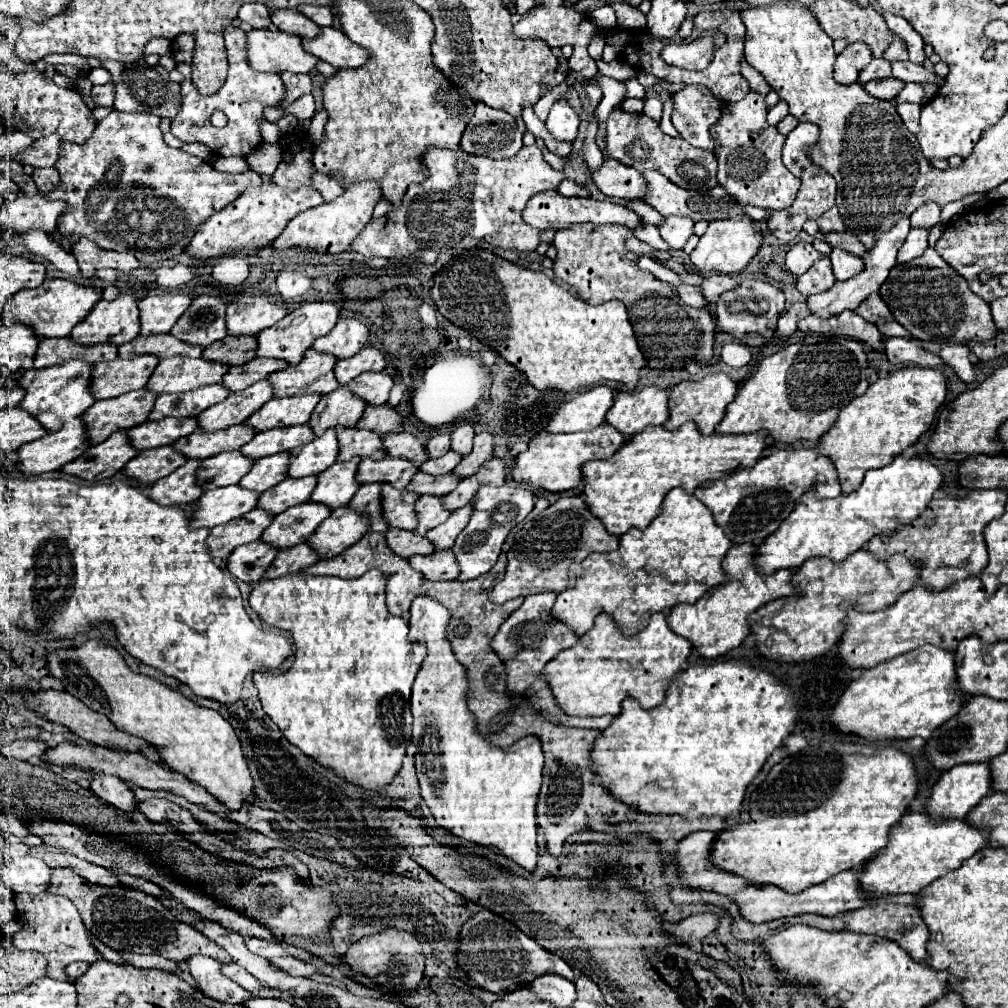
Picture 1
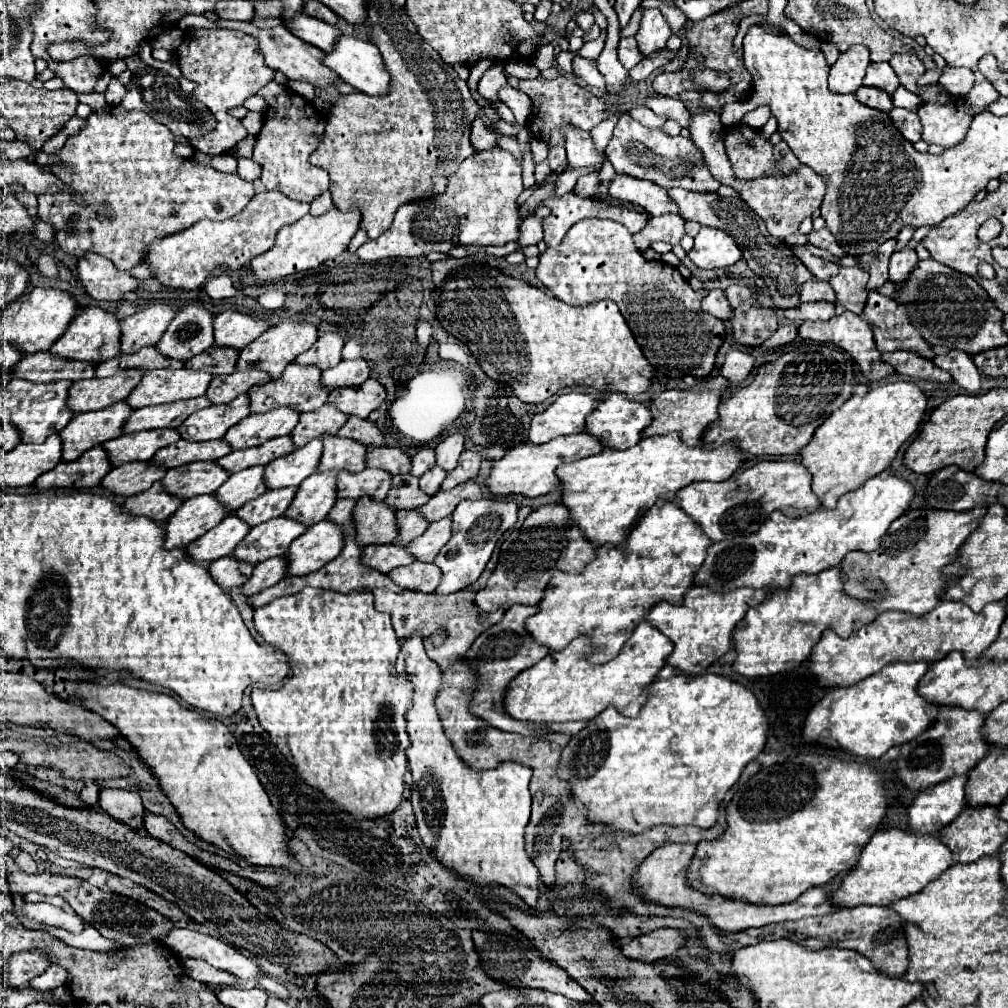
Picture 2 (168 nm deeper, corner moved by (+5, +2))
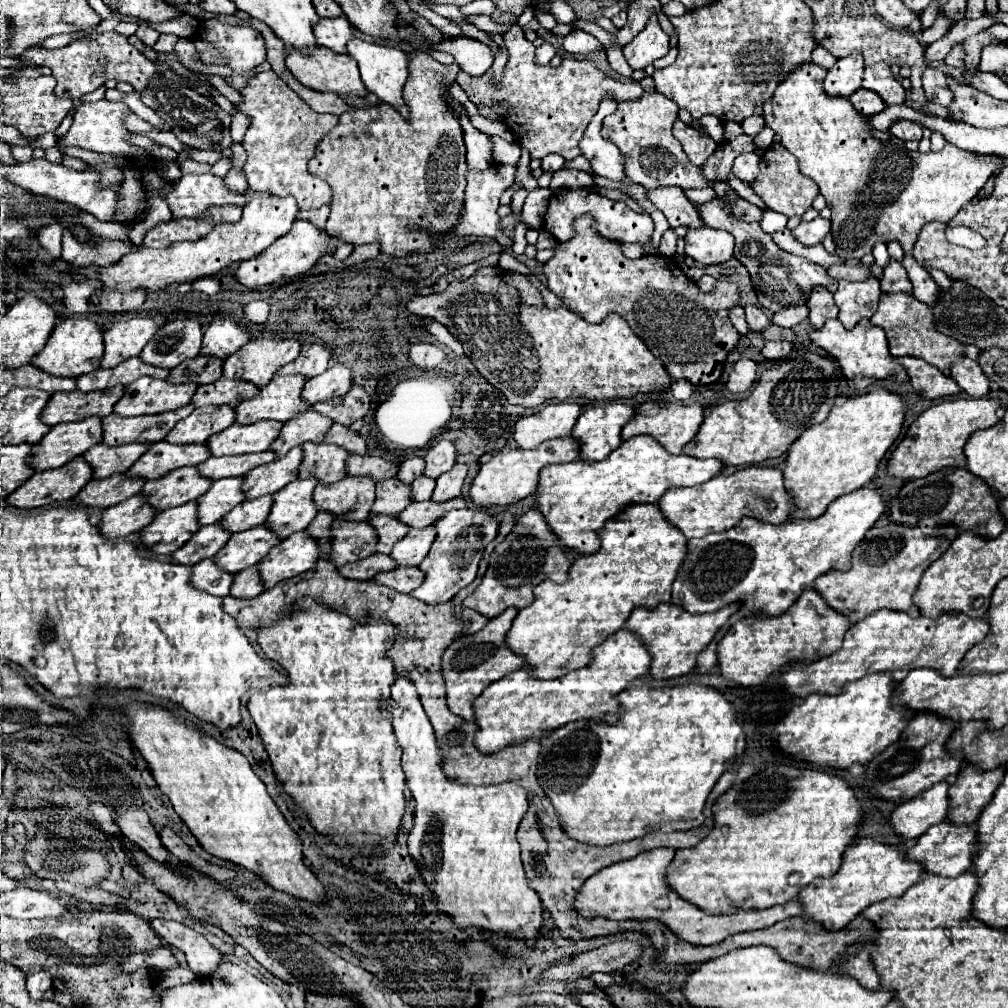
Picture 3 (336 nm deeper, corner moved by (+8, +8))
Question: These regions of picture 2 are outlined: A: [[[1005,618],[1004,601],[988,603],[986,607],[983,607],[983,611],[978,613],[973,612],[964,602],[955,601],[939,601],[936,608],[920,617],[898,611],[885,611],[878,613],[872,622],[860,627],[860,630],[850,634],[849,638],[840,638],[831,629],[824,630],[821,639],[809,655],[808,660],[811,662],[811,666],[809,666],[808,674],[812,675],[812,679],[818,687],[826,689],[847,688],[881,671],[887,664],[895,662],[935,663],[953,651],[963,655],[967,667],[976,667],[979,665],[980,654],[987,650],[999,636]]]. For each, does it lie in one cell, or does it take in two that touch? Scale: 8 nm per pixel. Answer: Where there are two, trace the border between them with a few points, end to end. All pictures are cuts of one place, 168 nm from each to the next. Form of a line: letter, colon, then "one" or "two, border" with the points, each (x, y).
A: one

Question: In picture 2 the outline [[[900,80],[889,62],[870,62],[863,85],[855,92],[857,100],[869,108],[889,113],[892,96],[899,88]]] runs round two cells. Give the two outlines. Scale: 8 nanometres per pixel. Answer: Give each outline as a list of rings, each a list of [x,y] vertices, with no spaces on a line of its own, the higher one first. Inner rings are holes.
[[[870,62],[863,85],[869,88],[878,88],[878,90],[887,92],[889,96],[893,96],[899,88],[900,80],[889,62]]]
[[[862,85],[854,95],[861,104],[880,112],[889,113],[894,107],[891,100],[892,96],[889,96],[883,90],[878,90],[878,88],[869,88]]]

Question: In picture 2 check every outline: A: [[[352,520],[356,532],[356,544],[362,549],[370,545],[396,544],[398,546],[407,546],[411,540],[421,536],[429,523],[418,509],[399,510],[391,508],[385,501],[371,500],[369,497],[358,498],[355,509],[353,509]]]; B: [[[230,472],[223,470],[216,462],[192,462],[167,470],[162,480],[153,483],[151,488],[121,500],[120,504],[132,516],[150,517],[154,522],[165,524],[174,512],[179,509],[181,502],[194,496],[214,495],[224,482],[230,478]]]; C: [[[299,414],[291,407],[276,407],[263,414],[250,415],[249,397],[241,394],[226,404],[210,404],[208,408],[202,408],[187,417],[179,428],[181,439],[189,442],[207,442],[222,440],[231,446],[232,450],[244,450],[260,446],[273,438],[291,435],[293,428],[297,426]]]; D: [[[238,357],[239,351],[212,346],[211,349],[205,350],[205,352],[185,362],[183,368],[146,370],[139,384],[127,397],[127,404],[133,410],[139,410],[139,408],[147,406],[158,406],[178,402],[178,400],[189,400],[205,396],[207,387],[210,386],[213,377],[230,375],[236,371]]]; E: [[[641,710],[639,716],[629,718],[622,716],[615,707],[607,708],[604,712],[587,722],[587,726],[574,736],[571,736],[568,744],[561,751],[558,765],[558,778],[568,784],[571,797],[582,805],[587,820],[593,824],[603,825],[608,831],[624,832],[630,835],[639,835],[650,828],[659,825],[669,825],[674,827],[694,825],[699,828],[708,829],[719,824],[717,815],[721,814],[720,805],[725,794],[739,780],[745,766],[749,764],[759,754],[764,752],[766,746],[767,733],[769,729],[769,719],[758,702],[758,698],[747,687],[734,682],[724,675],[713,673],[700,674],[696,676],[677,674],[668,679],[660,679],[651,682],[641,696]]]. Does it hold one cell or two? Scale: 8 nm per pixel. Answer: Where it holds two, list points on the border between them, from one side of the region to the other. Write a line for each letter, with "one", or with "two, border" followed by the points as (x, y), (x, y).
A: two, border (396, 511), (397, 533), (393, 540), (394, 542)
B: two, border (160, 481), (168, 493), (182, 500)
C: two, border (249, 415), (235, 423), (220, 439)
D: two, border (184, 367), (206, 370), (214, 376)
E: one

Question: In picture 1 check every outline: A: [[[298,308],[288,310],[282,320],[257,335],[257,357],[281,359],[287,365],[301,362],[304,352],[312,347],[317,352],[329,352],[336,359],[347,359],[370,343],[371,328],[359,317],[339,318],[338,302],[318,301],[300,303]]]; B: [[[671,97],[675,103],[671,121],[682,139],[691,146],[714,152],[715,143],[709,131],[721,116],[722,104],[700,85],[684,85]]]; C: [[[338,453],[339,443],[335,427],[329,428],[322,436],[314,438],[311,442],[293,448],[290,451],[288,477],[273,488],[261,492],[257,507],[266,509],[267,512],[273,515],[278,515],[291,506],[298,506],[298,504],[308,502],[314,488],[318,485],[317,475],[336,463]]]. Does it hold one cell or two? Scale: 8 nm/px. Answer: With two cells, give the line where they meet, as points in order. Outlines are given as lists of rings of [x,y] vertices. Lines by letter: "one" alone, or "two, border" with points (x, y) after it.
A: two, border (339, 318), (325, 334), (311, 346)
B: one
C: two, border (316, 475), (302, 476), (288, 477)

